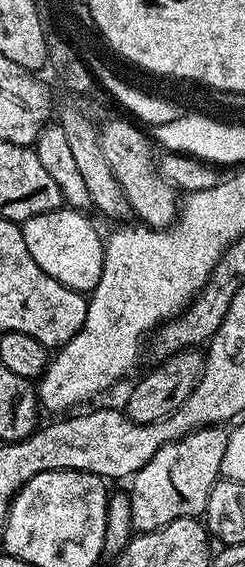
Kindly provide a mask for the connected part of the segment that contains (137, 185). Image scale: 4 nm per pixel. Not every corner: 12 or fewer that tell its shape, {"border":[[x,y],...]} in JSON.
{"border":[[135,121],[99,123],[102,153],[131,213],[163,230],[177,191]]}

